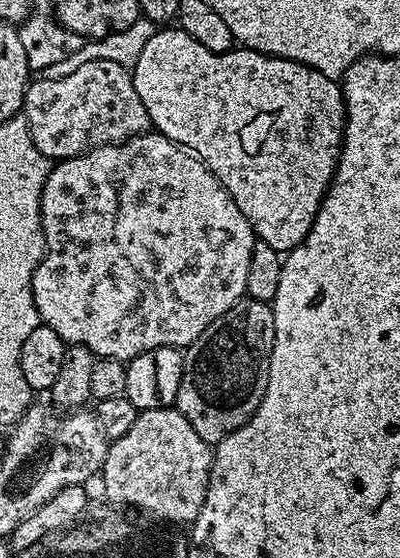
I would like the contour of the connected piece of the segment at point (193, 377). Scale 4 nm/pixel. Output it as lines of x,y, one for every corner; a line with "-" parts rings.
243,299
238,301
220,319
185,346
182,359
182,378
176,408
196,427
196,435
212,447
217,447
228,435
244,427
264,399
270,374
270,356
274,346
274,311
267,302

